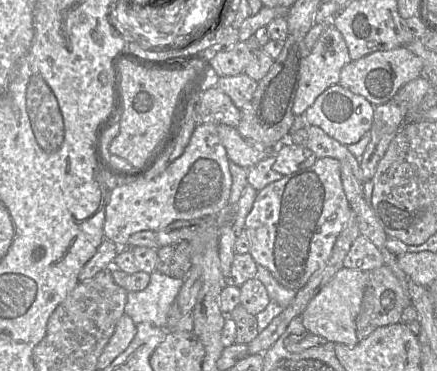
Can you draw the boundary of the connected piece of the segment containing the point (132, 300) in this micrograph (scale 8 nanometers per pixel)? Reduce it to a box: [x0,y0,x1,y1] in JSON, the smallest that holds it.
[124,271,184,328]

